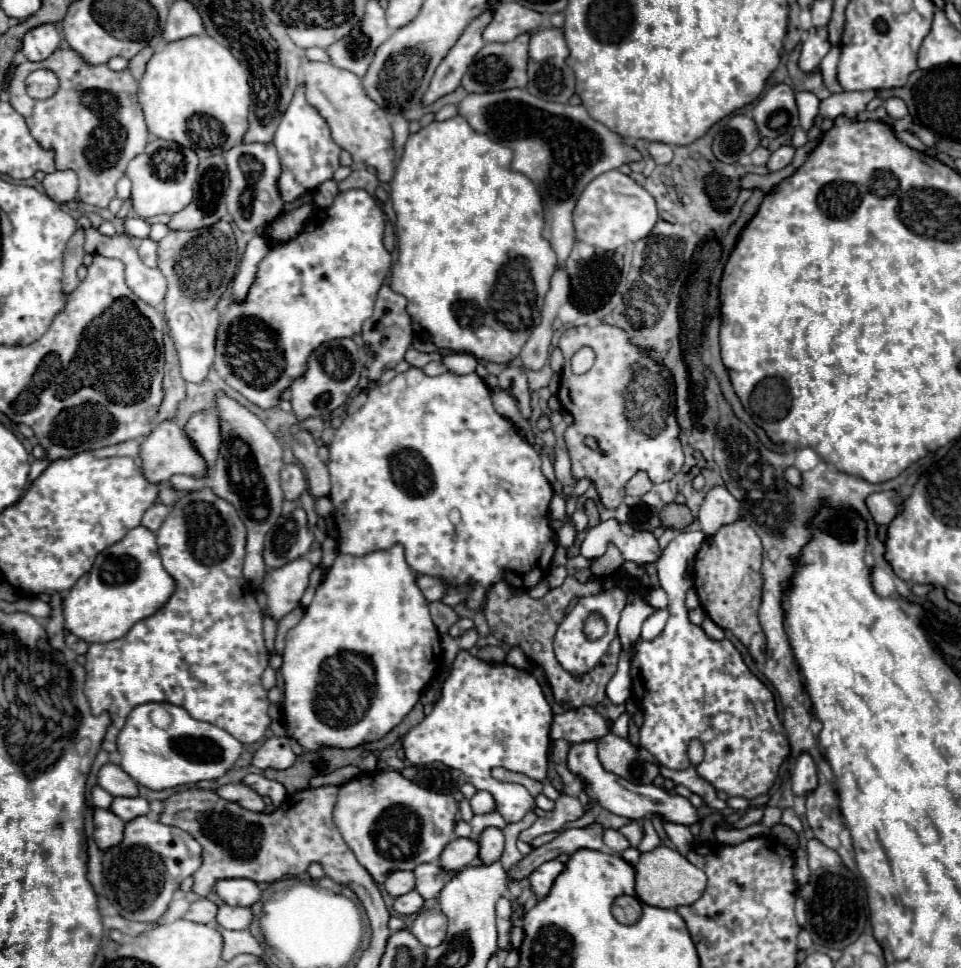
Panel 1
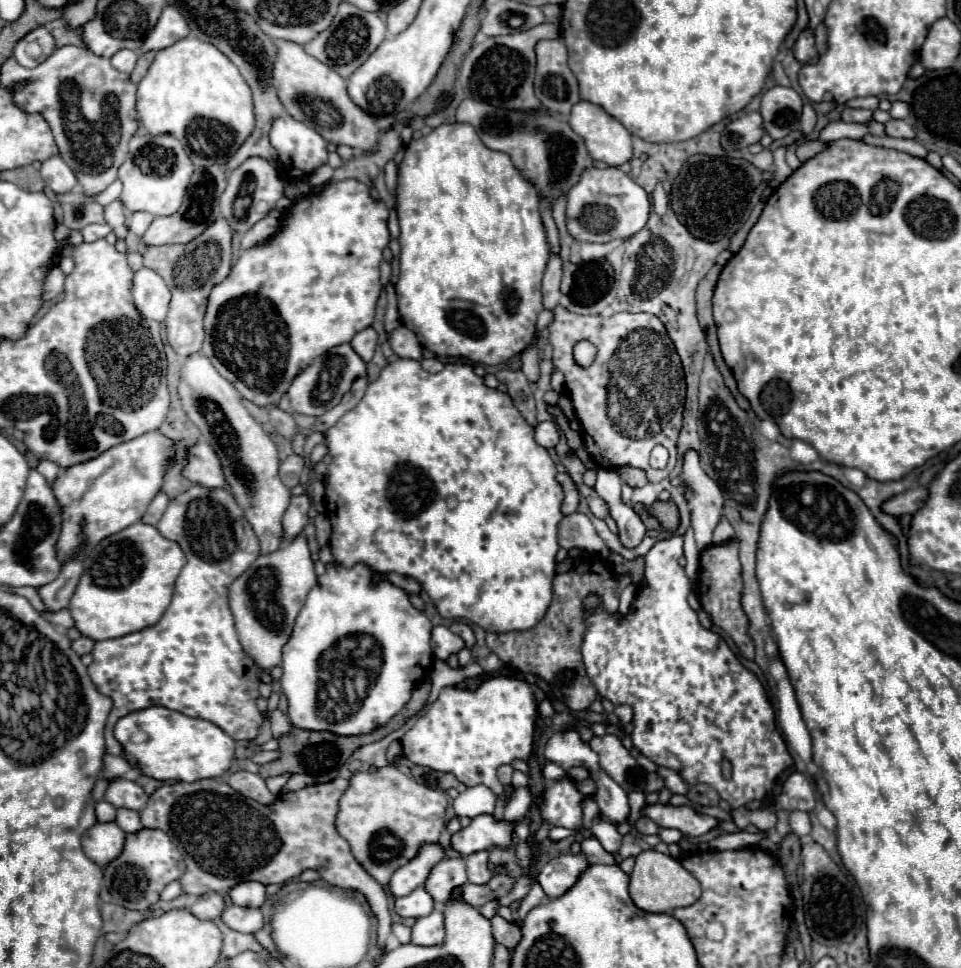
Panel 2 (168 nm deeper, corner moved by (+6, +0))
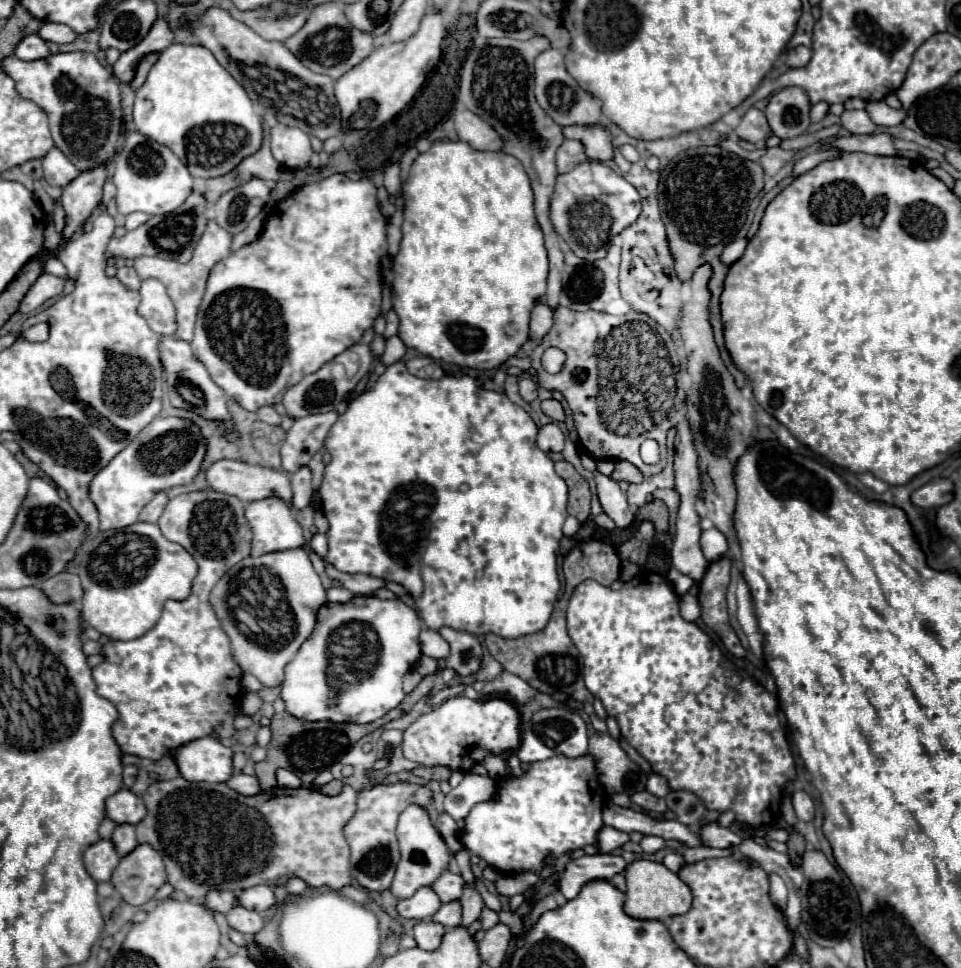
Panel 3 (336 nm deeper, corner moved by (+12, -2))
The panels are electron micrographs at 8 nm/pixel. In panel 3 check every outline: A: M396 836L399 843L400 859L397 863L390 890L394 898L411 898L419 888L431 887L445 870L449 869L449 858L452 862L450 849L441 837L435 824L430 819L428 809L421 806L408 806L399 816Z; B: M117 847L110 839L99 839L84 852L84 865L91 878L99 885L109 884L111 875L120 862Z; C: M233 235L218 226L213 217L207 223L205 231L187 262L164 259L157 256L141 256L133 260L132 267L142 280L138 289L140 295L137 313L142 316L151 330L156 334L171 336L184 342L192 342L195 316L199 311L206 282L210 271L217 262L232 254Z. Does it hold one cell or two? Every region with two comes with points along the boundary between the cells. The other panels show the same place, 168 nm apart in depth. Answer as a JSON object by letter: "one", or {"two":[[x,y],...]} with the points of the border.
{"A":"one","B":"one","C":{"two":[[142,280],[156,277],[166,289],[175,311],[176,327],[173,334]]}}

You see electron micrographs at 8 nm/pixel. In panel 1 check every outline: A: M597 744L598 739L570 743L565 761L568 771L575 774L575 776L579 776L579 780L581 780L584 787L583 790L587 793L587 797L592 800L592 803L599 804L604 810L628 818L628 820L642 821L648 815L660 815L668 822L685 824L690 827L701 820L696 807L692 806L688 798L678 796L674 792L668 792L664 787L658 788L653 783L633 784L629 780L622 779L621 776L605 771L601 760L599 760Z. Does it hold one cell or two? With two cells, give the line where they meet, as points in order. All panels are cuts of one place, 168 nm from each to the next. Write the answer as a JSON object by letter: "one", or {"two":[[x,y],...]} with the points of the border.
{"A":"one"}

